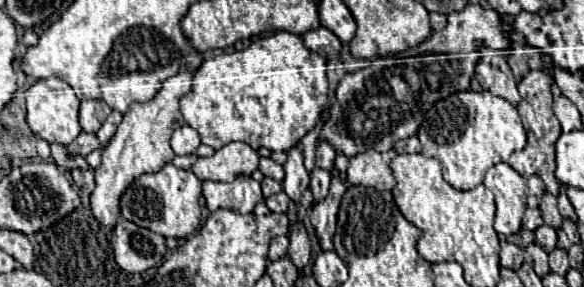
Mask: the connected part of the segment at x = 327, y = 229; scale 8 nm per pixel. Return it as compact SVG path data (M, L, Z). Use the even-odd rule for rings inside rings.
M332 168L330 174L332 174L332 186L330 186L328 196L324 200L316 202L310 212L310 222L316 228L316 236L320 240L322 250L334 248L332 238L336 232L338 208L340 208L340 200L344 196L344 192L346 192L346 184L342 182L340 172L336 168Z

